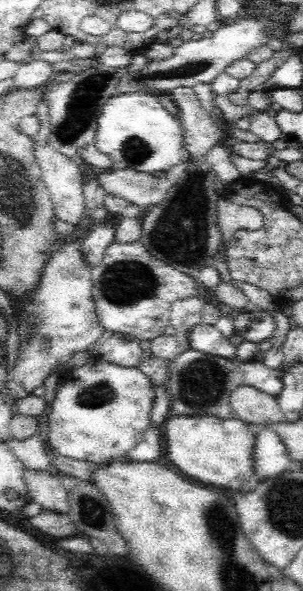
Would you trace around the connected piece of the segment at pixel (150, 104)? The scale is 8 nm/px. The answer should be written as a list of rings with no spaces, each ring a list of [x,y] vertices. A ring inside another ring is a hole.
[[[140,90],[111,97],[98,116],[95,146],[116,165],[138,172],[168,172],[180,161],[184,146],[180,118],[154,95]]]

